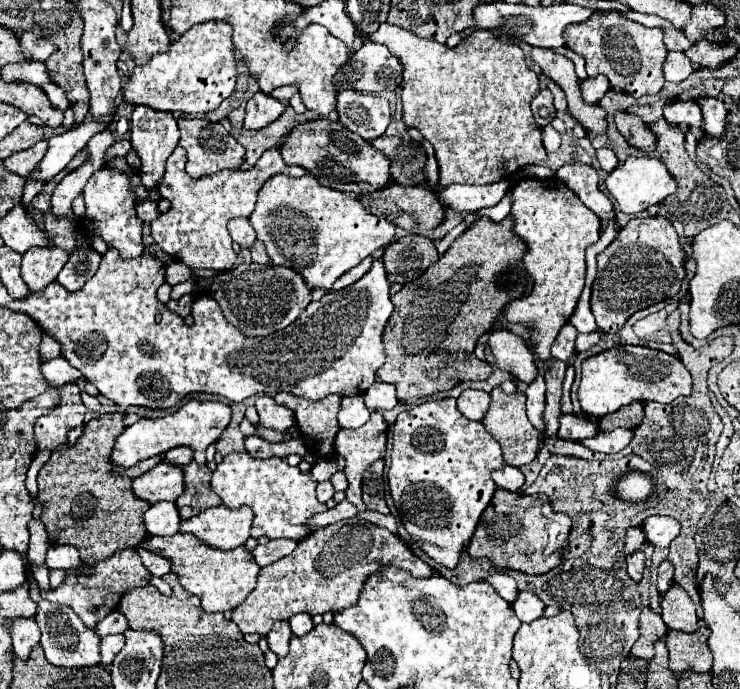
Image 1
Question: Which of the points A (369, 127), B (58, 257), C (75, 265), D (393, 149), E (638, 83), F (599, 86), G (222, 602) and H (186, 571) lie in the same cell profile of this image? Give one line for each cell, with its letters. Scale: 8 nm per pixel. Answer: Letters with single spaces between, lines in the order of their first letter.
A
B
C
D
E
F
G H

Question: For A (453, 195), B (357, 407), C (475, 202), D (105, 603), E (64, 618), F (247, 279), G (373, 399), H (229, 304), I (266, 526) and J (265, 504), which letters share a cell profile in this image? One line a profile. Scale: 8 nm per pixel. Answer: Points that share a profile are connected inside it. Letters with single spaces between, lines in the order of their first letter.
A C
B
D
E
F H
G
I J

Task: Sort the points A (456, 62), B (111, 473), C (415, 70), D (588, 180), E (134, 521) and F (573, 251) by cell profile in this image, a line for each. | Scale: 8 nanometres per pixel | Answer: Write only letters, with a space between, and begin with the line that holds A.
A C
B E
D
F

